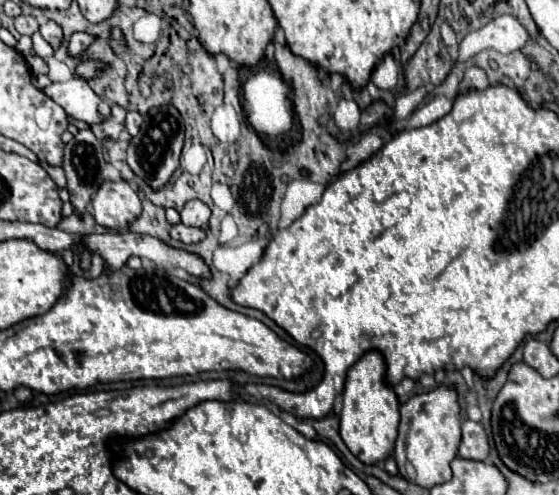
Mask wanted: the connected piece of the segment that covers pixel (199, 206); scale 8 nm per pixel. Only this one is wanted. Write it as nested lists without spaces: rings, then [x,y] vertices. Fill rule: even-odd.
[[[191,200],[181,210],[181,222],[185,226],[195,226],[195,228],[203,228],[203,230],[207,228],[209,216],[211,216],[211,210],[201,200]]]

